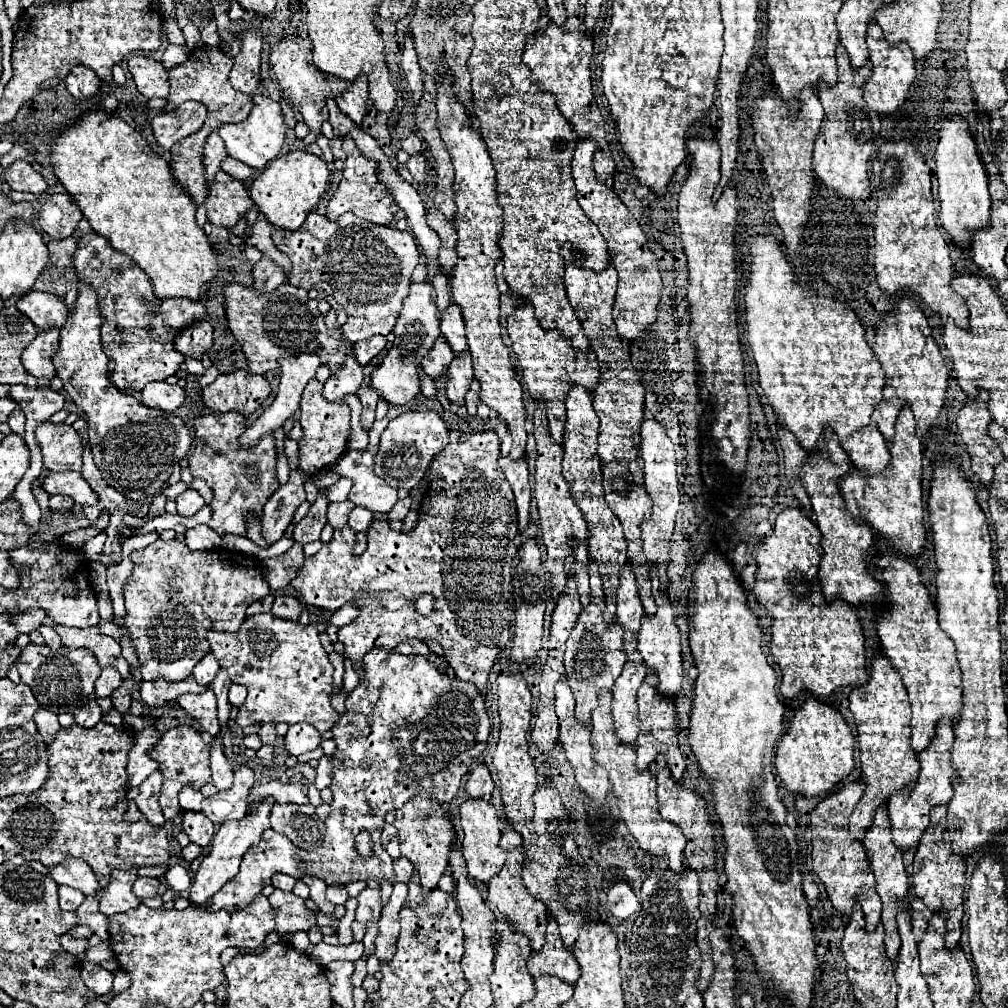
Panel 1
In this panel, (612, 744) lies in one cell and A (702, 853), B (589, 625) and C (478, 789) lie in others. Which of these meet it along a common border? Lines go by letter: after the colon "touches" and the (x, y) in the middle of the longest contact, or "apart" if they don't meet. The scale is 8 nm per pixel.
A: touches (657, 797)
B: touches (596, 702)
C: apart

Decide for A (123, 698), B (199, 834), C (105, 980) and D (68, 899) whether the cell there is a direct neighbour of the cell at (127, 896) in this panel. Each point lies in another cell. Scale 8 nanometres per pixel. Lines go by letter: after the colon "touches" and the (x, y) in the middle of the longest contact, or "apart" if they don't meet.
A: apart
B: apart
C: apart
D: apart

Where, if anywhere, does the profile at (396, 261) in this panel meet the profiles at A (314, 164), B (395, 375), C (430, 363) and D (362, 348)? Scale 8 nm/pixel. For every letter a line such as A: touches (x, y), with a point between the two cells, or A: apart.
A: touches (297, 228)
B: touches (401, 306)
C: apart
D: touches (370, 337)

